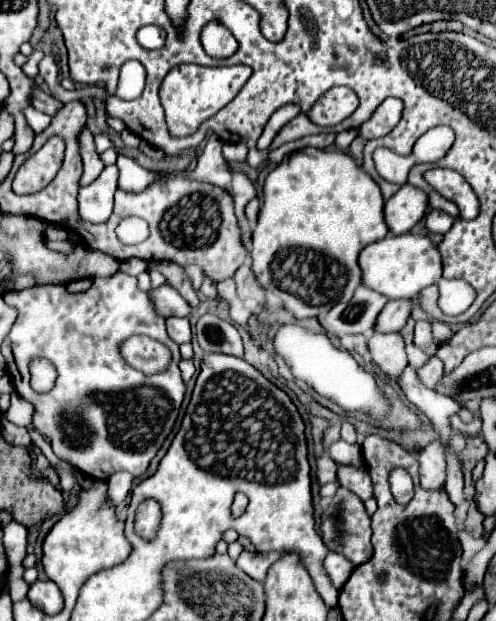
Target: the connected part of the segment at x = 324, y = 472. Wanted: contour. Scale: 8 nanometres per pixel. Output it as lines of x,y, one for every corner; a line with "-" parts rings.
319,457
317,459
317,481
319,481
319,485
335,481
337,479
335,469
339,469
339,467
331,457

